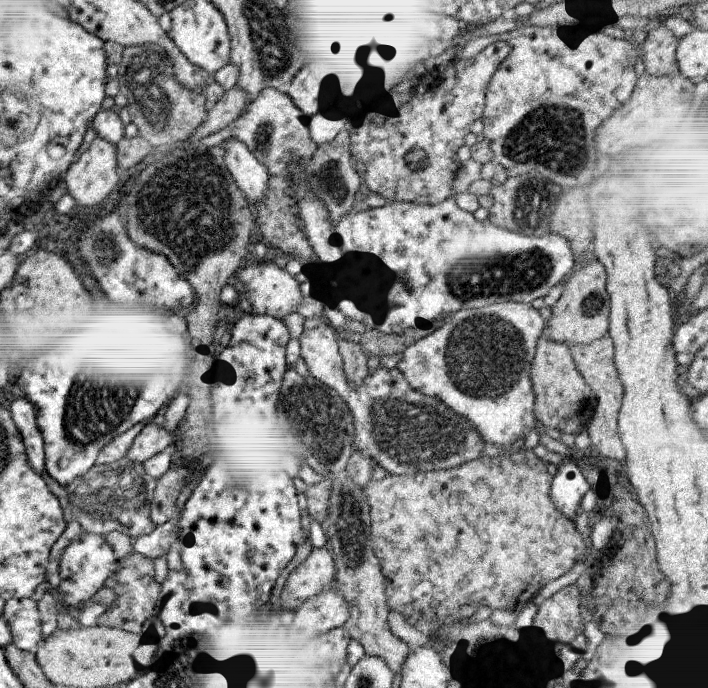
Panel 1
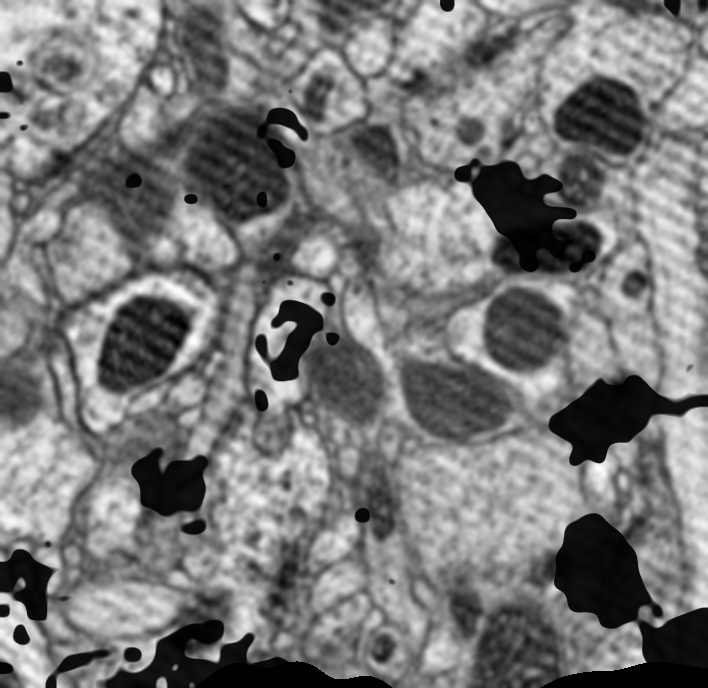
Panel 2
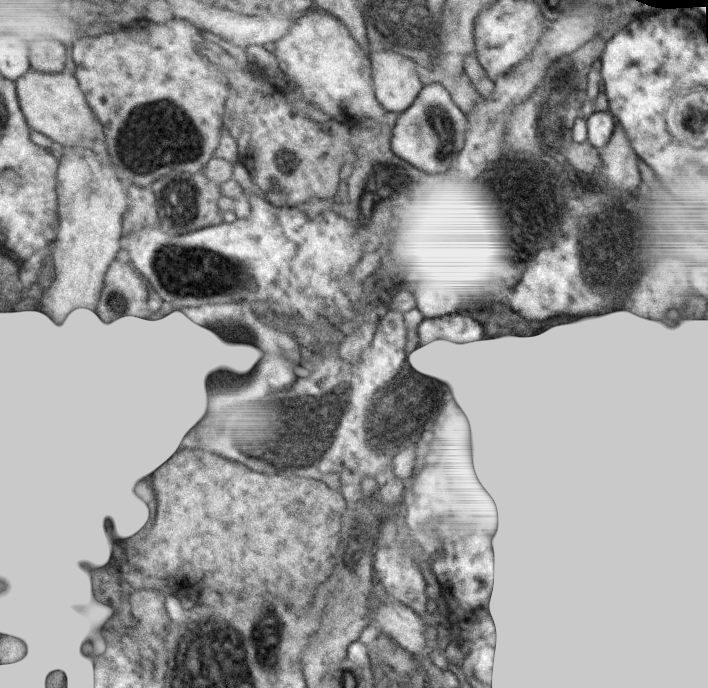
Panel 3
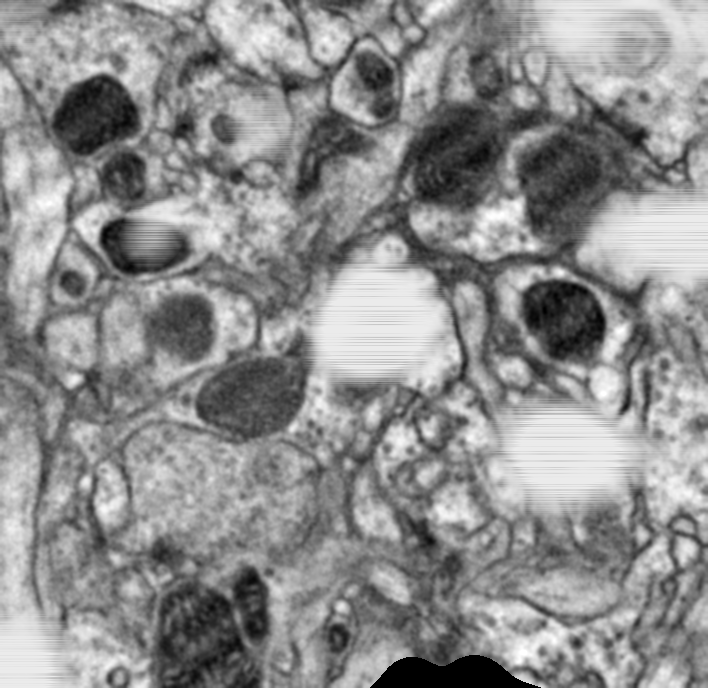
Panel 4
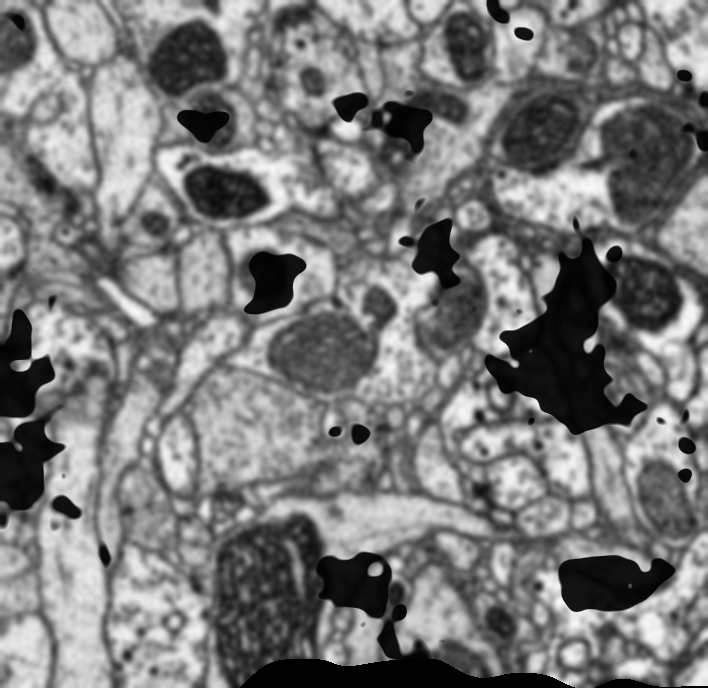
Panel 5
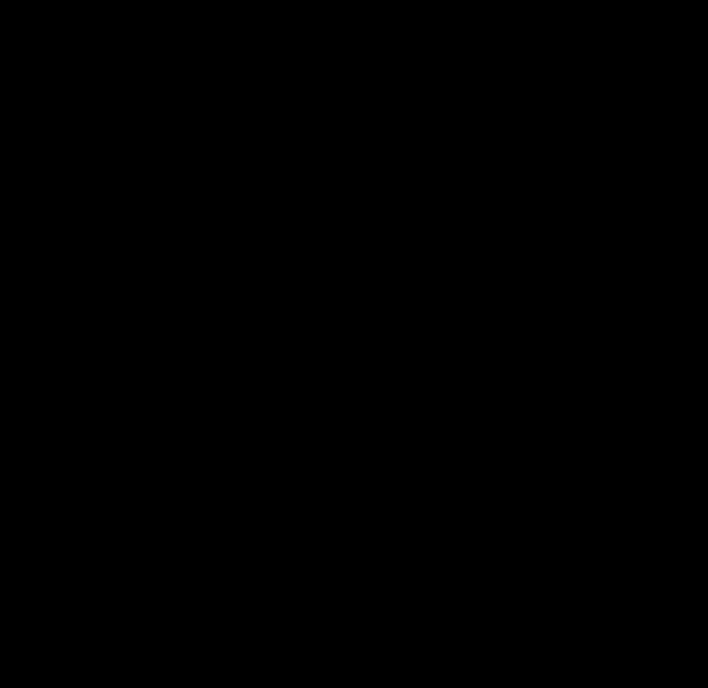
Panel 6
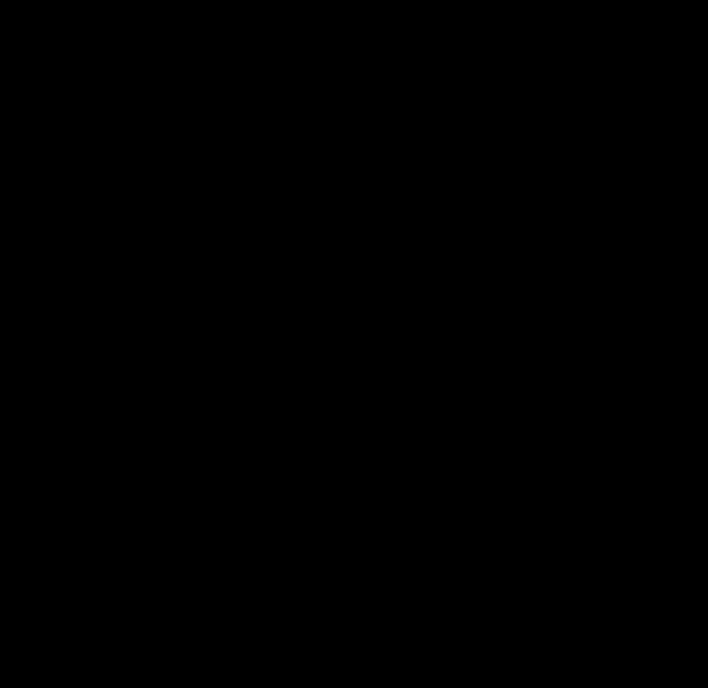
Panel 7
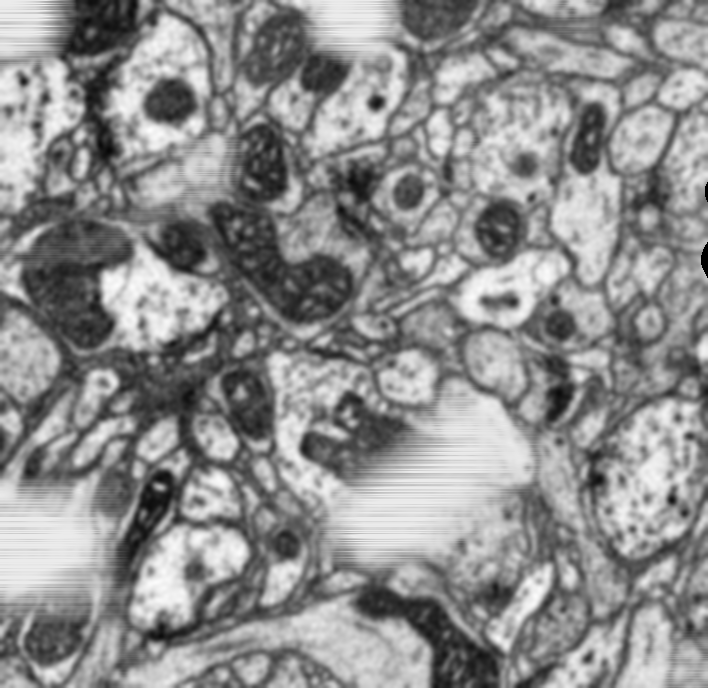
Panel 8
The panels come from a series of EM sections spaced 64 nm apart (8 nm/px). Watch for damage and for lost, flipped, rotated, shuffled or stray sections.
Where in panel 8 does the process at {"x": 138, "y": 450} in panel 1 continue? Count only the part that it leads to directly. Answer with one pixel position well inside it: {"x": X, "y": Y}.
{"x": 160, "y": 439}

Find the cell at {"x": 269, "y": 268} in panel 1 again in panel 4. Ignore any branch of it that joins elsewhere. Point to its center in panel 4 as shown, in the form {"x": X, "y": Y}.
{"x": 392, "y": 251}

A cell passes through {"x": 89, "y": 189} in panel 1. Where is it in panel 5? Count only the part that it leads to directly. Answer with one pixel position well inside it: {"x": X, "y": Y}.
{"x": 656, "y": 73}

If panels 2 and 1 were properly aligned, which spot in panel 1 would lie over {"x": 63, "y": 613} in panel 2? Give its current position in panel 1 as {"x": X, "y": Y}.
{"x": 41, "y": 666}

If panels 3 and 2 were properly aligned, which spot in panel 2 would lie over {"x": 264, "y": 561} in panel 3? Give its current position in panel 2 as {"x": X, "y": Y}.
{"x": 471, "y": 532}

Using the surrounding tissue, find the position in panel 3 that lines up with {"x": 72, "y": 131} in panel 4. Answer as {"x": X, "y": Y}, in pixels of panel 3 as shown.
{"x": 133, "y": 150}

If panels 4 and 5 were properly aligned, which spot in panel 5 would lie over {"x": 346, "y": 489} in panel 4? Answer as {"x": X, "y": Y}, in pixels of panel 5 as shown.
{"x": 412, "y": 449}

